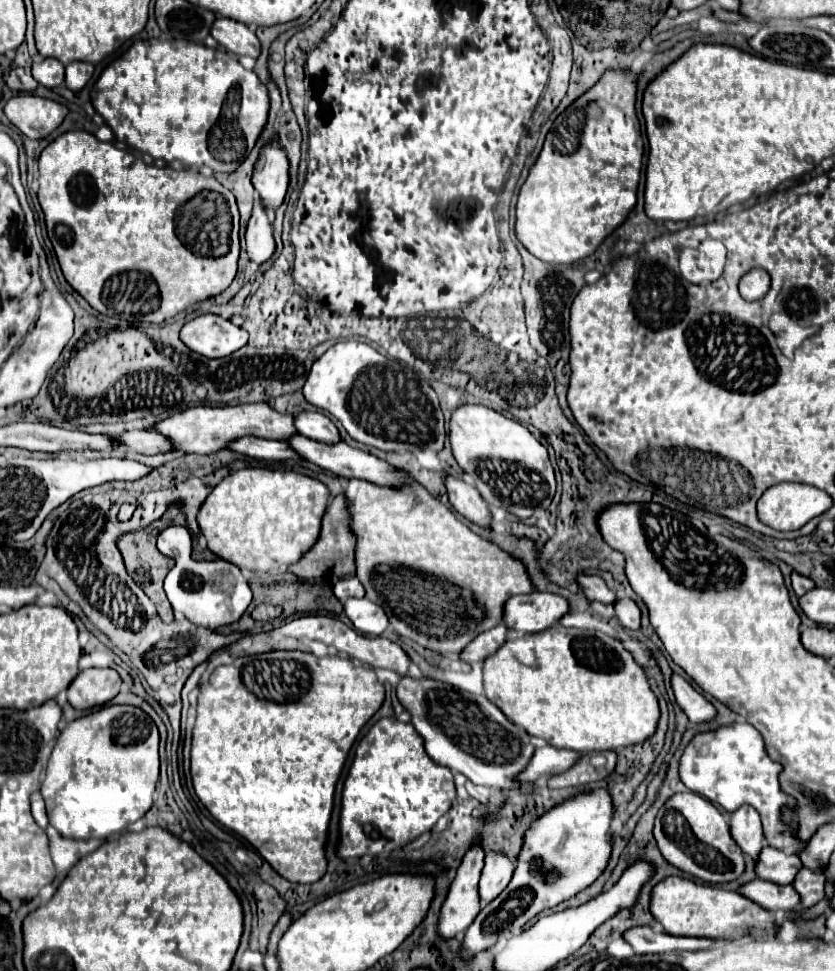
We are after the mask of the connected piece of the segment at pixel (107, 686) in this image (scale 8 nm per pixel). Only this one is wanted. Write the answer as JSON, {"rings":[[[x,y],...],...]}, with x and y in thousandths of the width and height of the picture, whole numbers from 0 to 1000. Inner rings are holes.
{"rings":[[[102,689],[95,691],[80,710],[83,724],[90,730],[109,730],[133,722],[145,708],[145,697],[135,689]],[[116,710],[123,710],[121,714]]]}

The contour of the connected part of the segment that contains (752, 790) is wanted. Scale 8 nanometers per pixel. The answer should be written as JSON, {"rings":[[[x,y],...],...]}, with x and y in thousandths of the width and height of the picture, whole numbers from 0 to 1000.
{"rings":[[[885,743],[875,749],[863,749],[854,755],[832,757],[816,780],[813,800],[830,817],[849,823],[851,827],[863,829],[873,837],[883,835],[887,829],[904,831],[911,839],[916,864],[921,866],[921,870],[945,878],[959,878],[964,876],[966,866],[954,862],[954,846],[938,841],[938,833],[954,833],[954,823],[935,815],[935,794],[935,788],[919,778],[911,755],[897,745]]]}

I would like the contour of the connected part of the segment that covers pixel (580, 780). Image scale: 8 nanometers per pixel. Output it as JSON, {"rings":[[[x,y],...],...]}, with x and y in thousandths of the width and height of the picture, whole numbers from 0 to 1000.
{"rings":[[[725,773],[717,778],[713,775],[713,786],[708,784],[708,778],[701,778],[701,782],[696,782],[691,790],[684,790],[681,794],[677,794],[677,798],[667,798],[657,802],[657,811],[674,813],[674,811],[693,811],[710,804],[720,804],[737,794],[737,786],[739,786],[737,773]]]}

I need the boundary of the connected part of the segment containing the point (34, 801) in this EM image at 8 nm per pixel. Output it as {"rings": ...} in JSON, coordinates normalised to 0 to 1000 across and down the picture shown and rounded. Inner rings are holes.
{"rings":[[[47,815],[38,818],[37,822],[37,837],[42,847],[51,854],[59,850],[57,839],[55,836],[54,826]]]}

